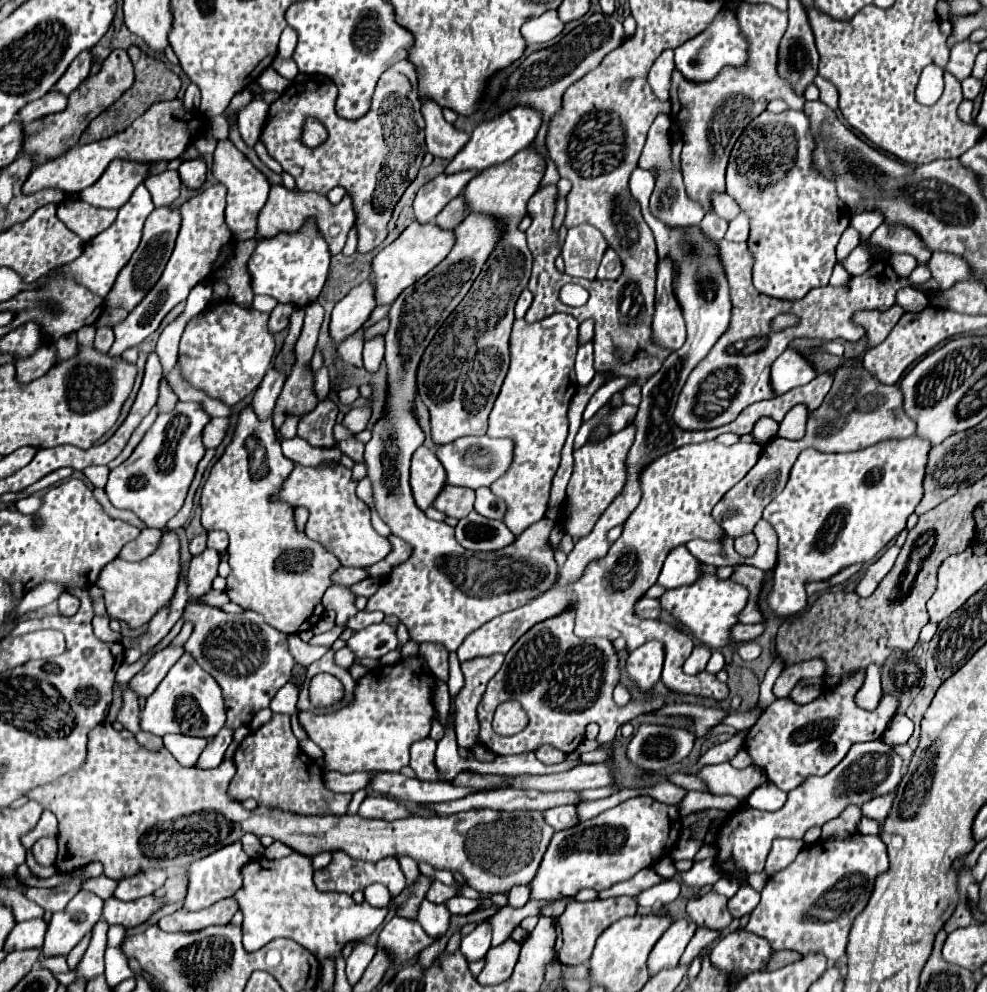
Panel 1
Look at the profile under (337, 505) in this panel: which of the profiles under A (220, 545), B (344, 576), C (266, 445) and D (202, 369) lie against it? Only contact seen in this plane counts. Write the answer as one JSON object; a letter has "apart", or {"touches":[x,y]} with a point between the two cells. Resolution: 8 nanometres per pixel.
{"A":"apart","B":{"touches":[351,567]},"C":{"touches":[279,491]},"D":"apart"}

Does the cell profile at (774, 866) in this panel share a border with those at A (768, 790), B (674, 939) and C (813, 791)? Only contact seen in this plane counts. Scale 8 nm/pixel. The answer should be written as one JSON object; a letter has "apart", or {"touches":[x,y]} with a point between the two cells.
{"A":"apart","B":"apart","C":{"touches":[771,845]}}

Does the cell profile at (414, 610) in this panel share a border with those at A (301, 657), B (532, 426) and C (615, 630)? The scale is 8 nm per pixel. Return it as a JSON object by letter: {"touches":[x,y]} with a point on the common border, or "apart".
{"A":"apart","B":{"touches":[530,526]},"C":{"touches":[502,614]}}

